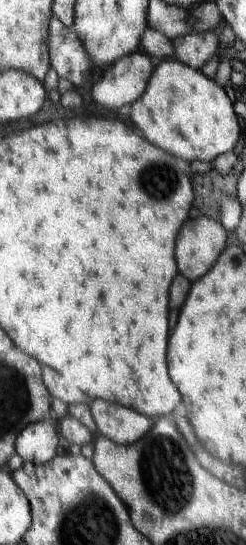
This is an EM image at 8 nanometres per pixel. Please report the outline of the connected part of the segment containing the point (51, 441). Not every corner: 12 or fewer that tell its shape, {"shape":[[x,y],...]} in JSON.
{"shape":[[51,420],[34,422],[18,437],[24,462],[47,464],[59,434]]}

